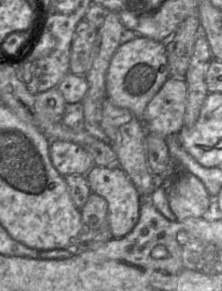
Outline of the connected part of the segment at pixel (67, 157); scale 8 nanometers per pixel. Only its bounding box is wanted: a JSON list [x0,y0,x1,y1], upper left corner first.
[49,140,95,176]

